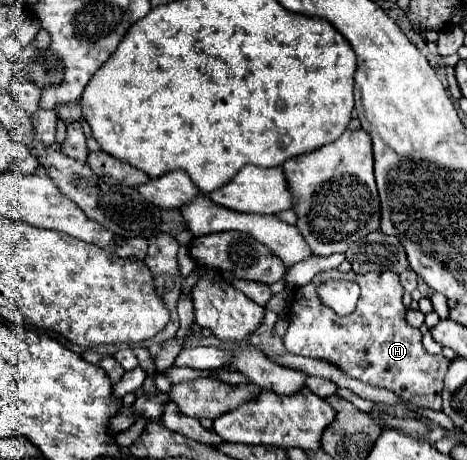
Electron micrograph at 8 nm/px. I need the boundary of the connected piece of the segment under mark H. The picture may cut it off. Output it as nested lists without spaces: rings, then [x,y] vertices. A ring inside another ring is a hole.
[[[338,269],[326,271],[326,273],[318,273],[308,285],[296,289],[290,311],[288,311],[288,333],[284,337],[284,345],[290,353],[296,355],[304,355],[304,357],[314,357],[314,359],[324,359],[330,361],[332,365],[336,365],[344,375],[352,377],[352,379],[360,379],[368,385],[376,385],[376,387],[384,387],[394,391],[396,395],[400,395],[402,399],[420,405],[420,407],[428,407],[434,411],[442,409],[442,377],[446,375],[446,365],[450,363],[442,353],[440,355],[430,355],[424,345],[422,345],[422,333],[414,327],[410,327],[406,323],[406,307],[402,303],[402,295],[404,289],[400,285],[400,279],[396,273],[364,273],[358,275],[354,271],[348,273],[340,273]],[[330,279],[350,279],[356,281],[362,289],[360,299],[358,299],[358,307],[352,315],[348,317],[338,317],[332,309],[328,309],[326,305],[320,303],[320,299],[316,297],[316,287]]]

